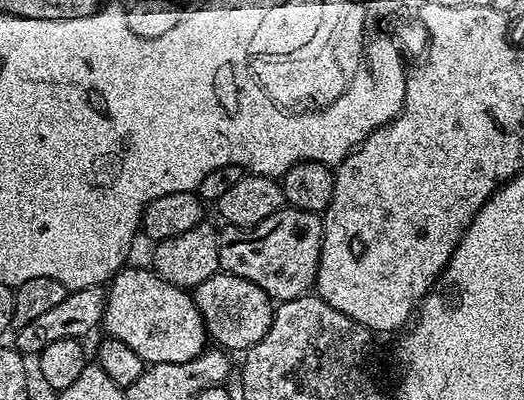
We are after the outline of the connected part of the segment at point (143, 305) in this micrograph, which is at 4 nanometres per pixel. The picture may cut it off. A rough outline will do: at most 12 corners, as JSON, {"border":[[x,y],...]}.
{"border":[[149,267],[108,282],[103,329],[149,365],[207,348],[194,294]]}

